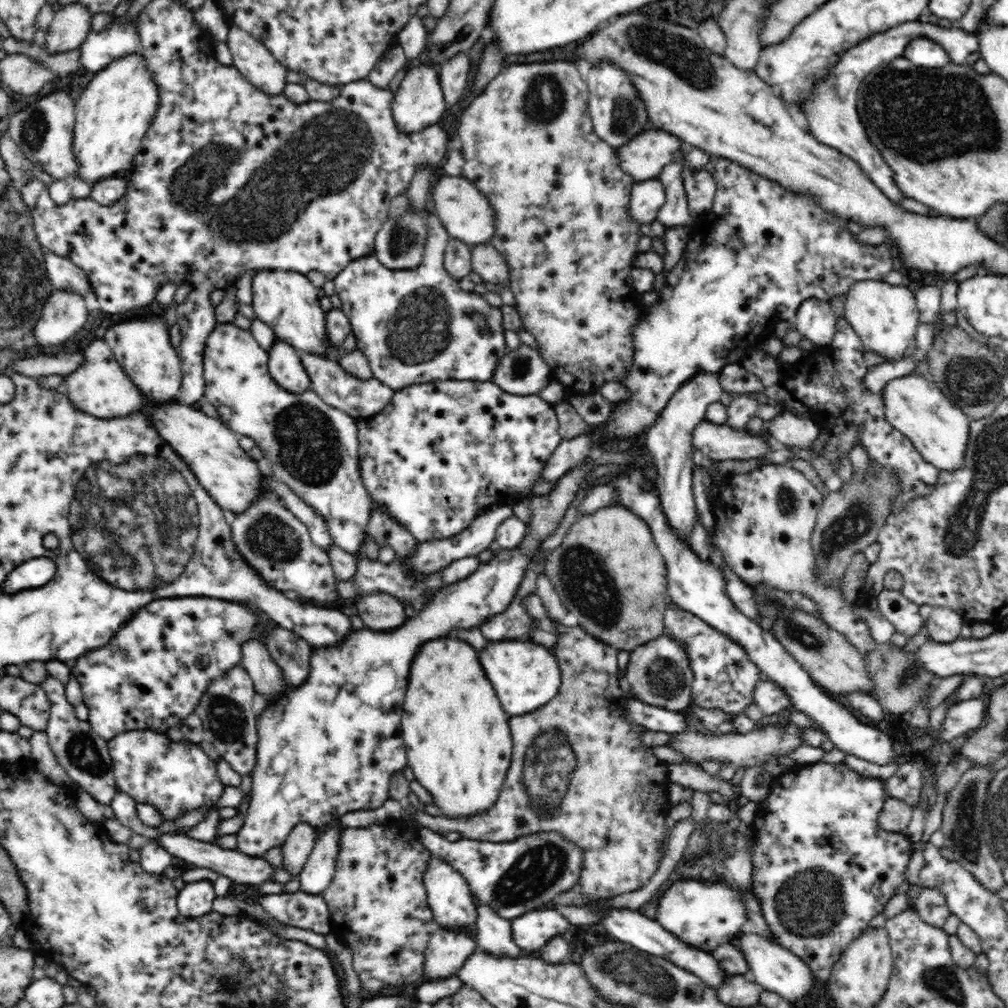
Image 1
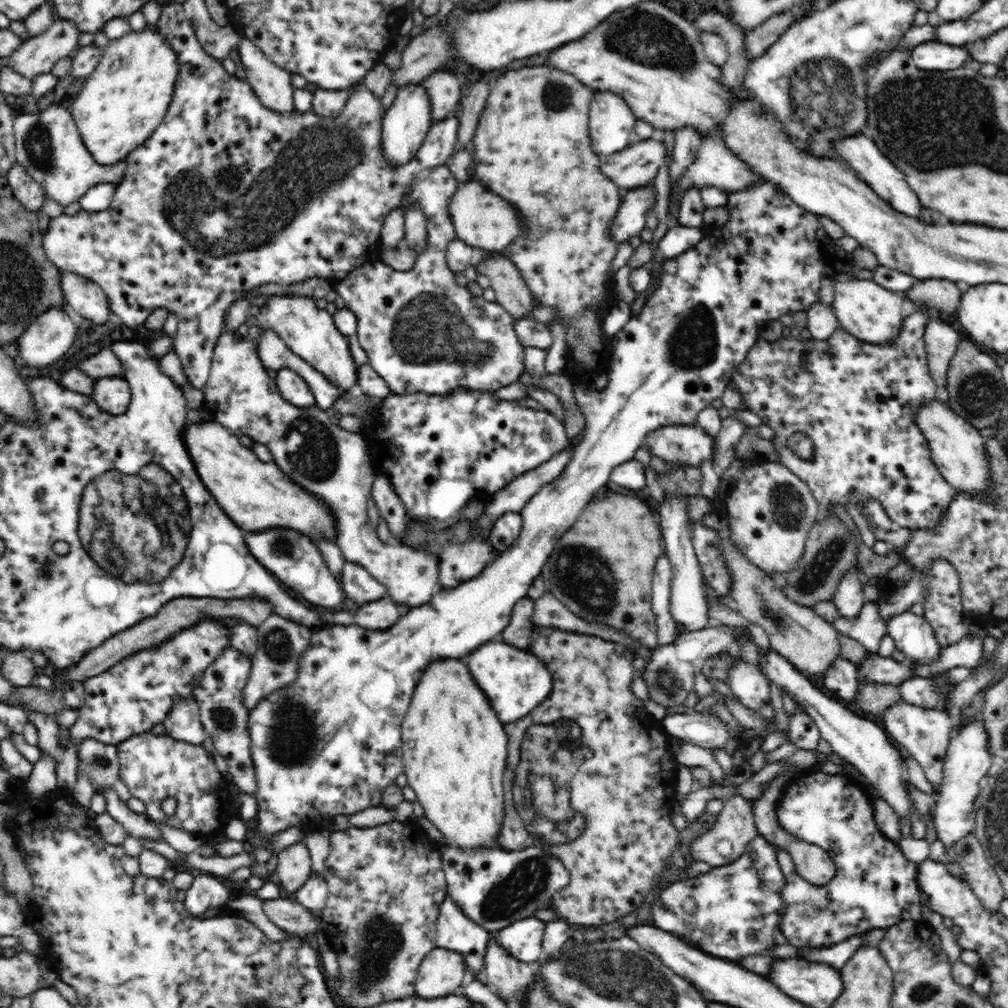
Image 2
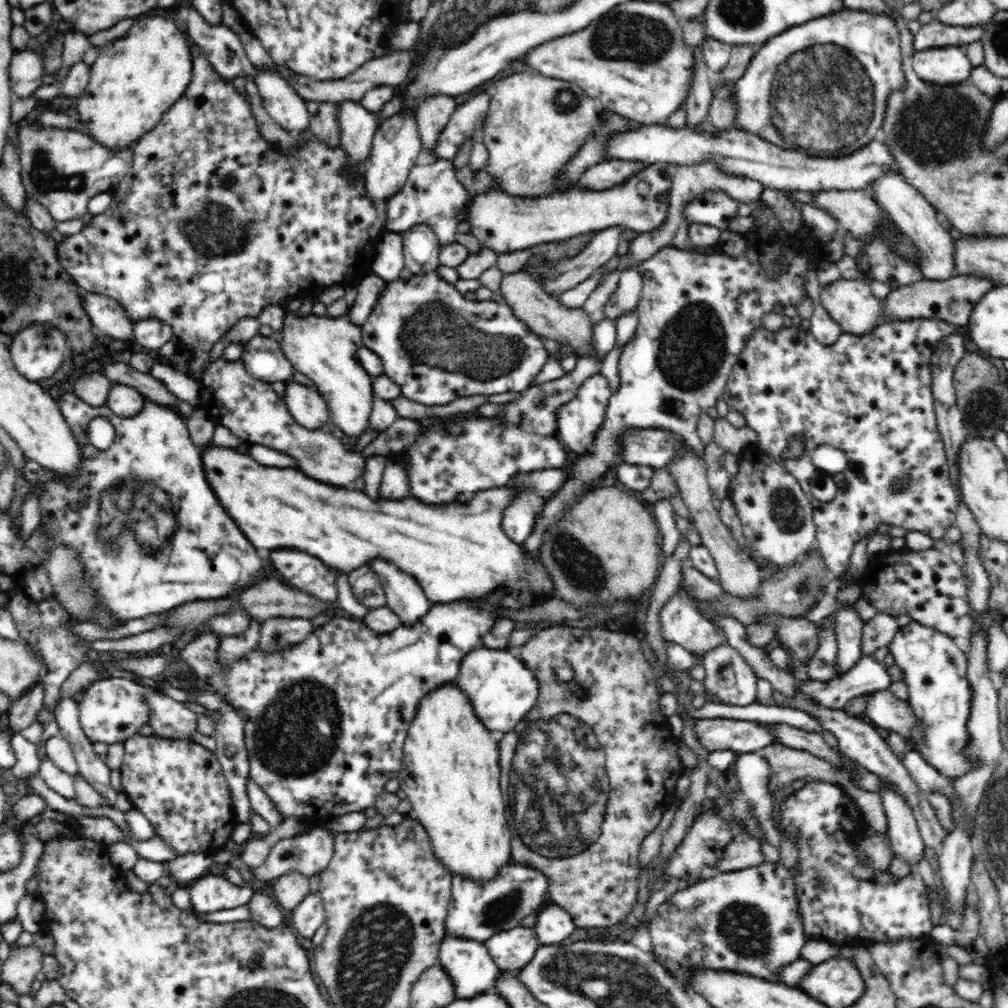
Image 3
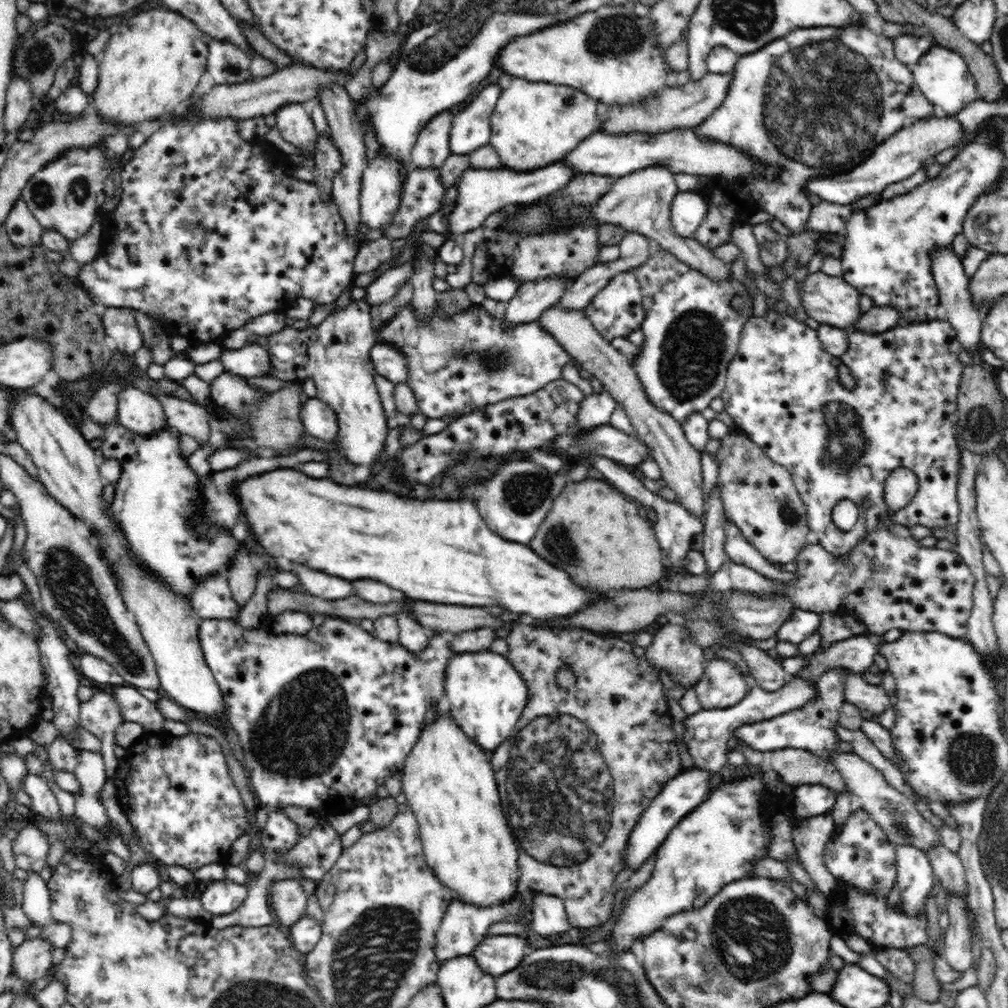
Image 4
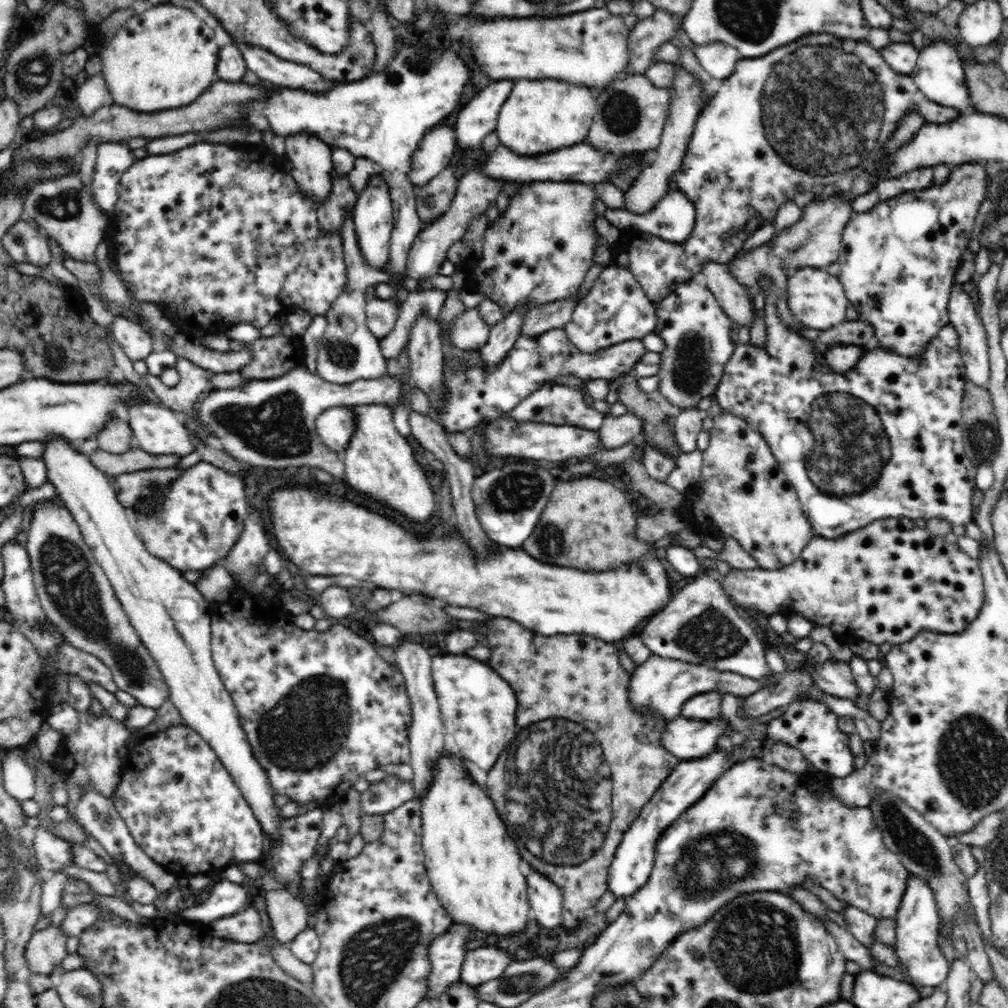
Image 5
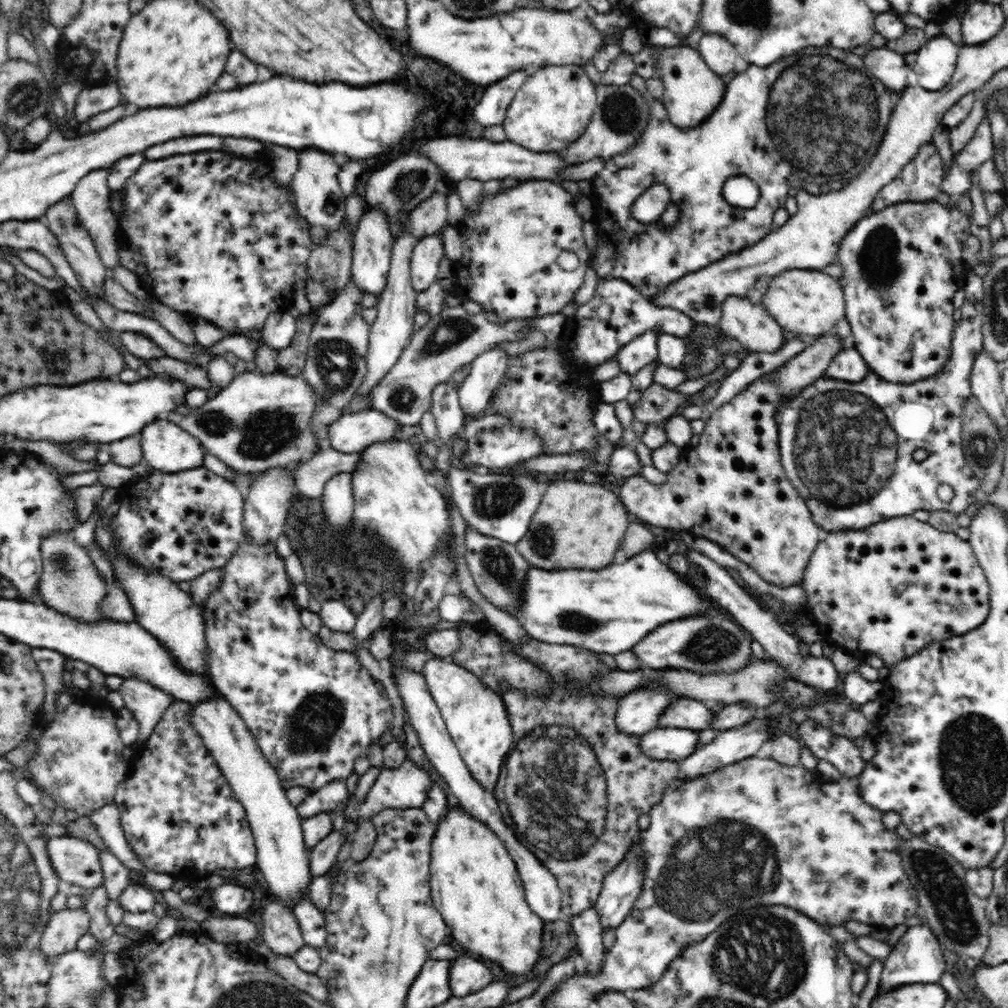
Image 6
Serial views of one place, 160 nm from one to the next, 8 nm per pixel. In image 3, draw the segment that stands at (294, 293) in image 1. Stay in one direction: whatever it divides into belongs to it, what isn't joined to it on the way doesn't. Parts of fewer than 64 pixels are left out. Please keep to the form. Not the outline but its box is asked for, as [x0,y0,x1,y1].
[278,309,374,443]

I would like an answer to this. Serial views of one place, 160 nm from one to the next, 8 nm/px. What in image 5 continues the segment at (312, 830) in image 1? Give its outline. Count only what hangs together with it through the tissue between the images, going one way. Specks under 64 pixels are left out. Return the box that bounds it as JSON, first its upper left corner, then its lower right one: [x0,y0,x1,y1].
[265,887,308,944]

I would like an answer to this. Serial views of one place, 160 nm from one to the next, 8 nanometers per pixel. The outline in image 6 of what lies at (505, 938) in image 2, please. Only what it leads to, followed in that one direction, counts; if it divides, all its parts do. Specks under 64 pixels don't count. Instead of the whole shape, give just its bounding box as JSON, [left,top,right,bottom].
[449,956,493,996]

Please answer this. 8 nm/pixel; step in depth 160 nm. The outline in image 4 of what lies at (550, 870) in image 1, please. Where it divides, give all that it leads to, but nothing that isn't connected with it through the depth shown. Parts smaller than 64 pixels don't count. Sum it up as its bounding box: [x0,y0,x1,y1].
[434,883,536,964]

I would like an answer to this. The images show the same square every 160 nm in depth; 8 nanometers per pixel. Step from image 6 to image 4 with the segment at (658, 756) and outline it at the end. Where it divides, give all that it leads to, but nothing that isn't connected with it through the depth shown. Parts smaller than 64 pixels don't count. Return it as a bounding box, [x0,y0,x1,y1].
[684,676,817,776]

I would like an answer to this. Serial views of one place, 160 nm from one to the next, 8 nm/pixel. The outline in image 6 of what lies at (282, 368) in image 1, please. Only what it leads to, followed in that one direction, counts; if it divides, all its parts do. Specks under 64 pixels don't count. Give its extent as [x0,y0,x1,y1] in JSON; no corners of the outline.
[329,410,402,453]

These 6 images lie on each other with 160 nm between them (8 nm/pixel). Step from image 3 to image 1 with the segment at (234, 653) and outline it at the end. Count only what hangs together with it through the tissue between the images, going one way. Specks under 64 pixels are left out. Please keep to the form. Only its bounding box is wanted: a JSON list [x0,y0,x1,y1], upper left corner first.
[195,665,257,777]

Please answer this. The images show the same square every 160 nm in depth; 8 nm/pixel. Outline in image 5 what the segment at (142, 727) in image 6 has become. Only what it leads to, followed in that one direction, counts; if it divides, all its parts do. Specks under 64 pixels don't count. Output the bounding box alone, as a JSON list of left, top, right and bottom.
[26,498,169,708]

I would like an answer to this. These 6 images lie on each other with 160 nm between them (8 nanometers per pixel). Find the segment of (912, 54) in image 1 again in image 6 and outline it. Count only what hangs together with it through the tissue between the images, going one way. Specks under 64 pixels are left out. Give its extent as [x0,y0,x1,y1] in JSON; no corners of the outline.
[913,36,959,92]

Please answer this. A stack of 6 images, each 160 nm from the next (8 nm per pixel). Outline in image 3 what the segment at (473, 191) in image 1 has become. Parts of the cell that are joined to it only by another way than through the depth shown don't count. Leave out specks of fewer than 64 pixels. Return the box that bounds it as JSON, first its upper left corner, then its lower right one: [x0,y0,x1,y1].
[466,166,672,254]

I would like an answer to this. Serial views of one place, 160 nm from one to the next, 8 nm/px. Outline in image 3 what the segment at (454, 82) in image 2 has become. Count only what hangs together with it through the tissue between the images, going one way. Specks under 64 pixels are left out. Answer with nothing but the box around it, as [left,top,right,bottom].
[414,94,457,155]

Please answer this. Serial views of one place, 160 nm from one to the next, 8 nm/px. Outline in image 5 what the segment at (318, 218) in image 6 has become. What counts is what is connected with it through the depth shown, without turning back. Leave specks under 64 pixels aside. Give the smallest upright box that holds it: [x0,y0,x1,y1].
[285,132,333,205]

